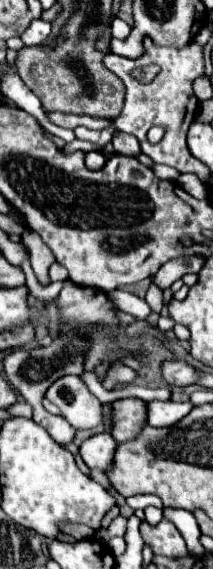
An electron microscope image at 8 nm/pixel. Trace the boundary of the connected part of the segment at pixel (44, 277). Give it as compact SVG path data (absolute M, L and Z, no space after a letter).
M25 227L25 231L21 233L23 243L29 247L31 253L31 267L35 271L35 277L39 279L41 285L49 285L49 275L47 269L49 265L55 261L51 249L41 241L41 237L37 237L37 233L33 233L29 227Z

